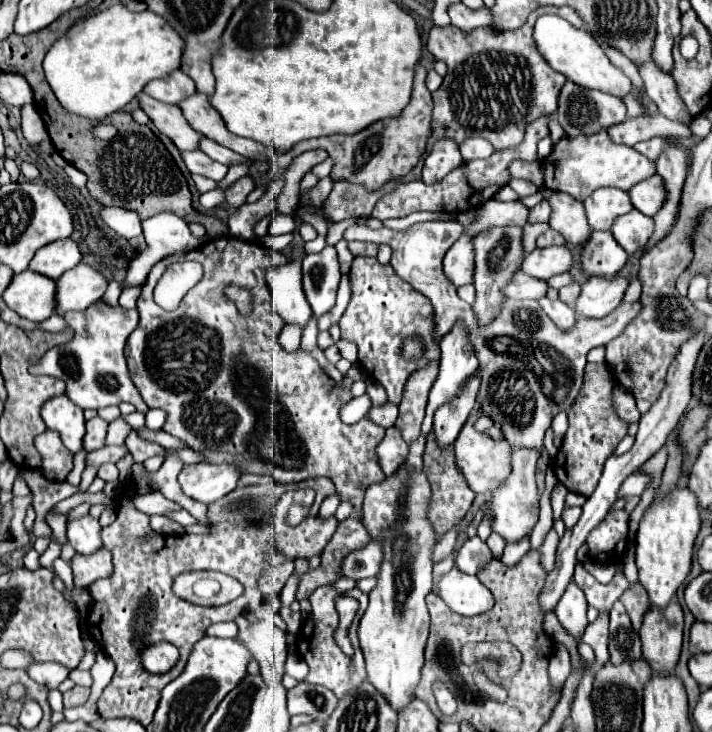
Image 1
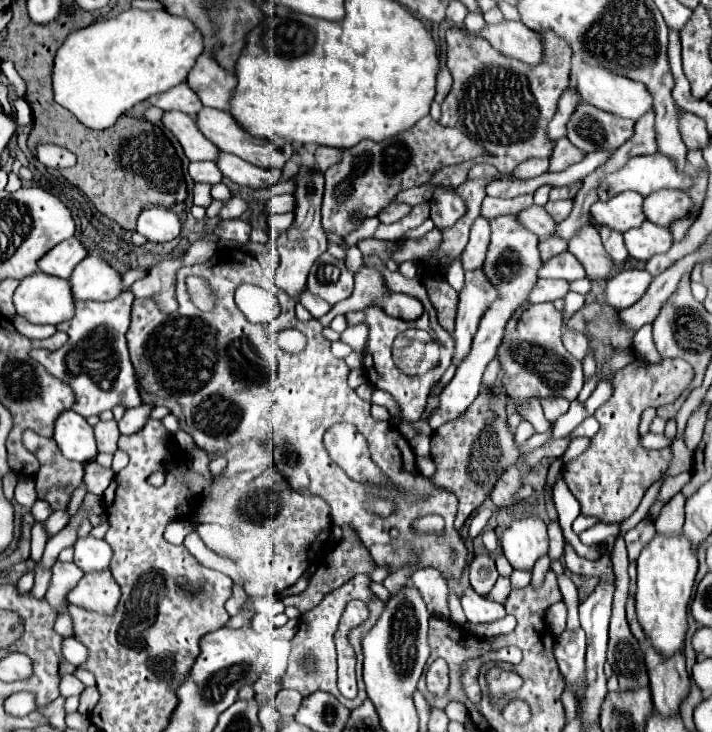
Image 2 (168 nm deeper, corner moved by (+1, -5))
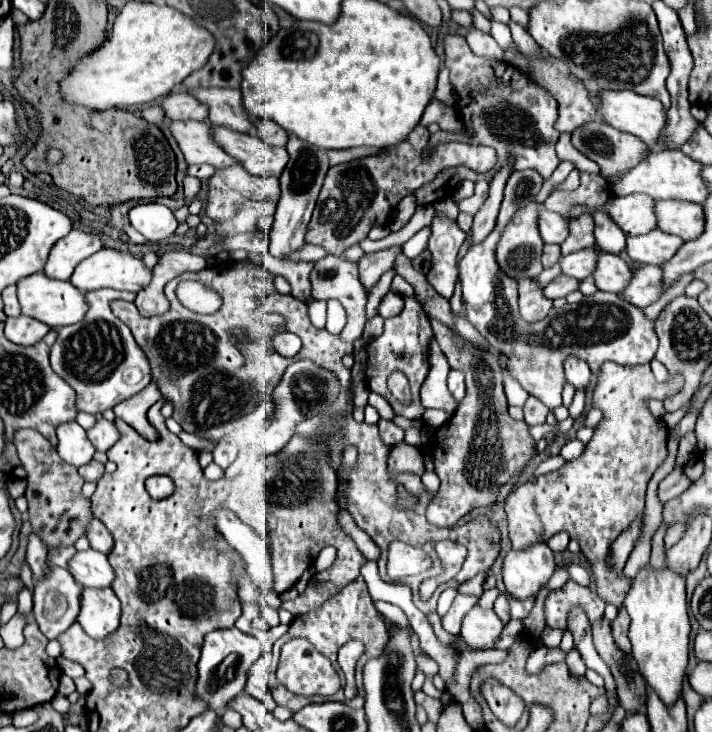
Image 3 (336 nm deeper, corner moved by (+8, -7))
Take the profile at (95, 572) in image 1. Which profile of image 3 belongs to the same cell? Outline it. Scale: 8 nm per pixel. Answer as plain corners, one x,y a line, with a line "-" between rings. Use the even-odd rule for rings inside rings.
84,588
80,596
78,622
84,632
96,640
108,636
118,628
120,620
120,600
112,588

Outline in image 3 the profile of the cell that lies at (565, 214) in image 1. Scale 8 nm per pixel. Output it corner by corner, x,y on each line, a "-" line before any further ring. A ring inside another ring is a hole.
598,254
596,268
592,272
592,278
598,286
598,290
606,292
620,292
632,276
632,270
626,266
626,262
616,254

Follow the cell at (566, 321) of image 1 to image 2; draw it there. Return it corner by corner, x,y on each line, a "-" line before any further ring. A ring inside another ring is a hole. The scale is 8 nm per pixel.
563,332
563,344
567,348
567,352
575,358
575,360
583,360
589,352
589,340
583,334
575,334
575,332

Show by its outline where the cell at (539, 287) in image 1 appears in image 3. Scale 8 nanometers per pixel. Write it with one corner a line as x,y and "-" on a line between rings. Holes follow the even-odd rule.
558,276
556,280
552,280
542,292
546,298
554,300
554,298
564,298
566,294
570,294
572,290
578,288
578,280
570,278
570,276

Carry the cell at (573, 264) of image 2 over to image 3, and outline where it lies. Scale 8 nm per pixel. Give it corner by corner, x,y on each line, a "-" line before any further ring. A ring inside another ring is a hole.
586,248
586,250
580,250
580,252
572,252
568,256
562,256
558,260
560,268
562,268
562,274
566,276
572,276
576,280
582,280
586,276
592,274
592,266
596,262
596,250
594,248

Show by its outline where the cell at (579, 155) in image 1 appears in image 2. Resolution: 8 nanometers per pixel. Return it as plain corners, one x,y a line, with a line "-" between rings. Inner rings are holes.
657,152
653,156
635,156
629,158
629,162
621,170
603,178
599,186
599,200
607,200
625,190
633,190
643,196
649,196
651,192
663,188
687,190
691,182
691,176
679,172
673,160
665,154

